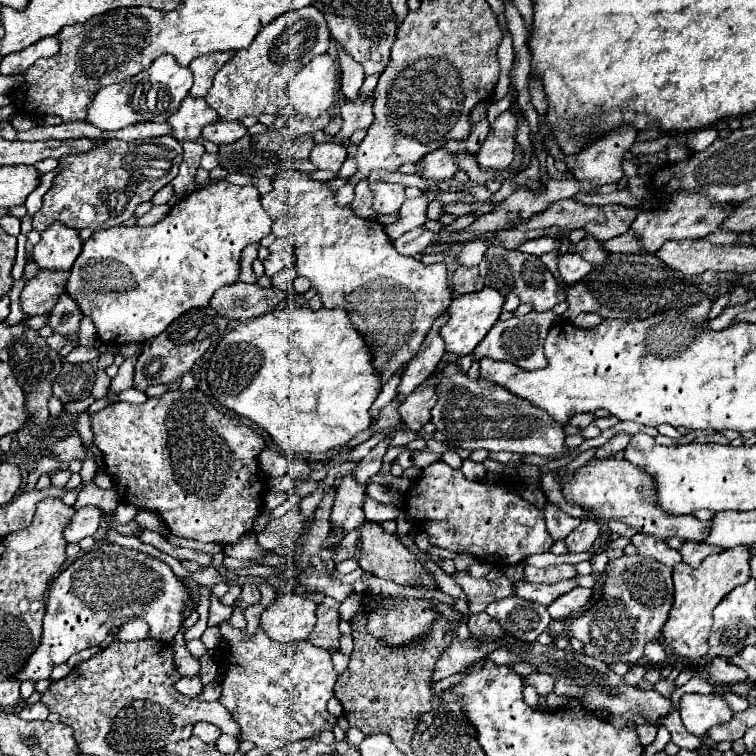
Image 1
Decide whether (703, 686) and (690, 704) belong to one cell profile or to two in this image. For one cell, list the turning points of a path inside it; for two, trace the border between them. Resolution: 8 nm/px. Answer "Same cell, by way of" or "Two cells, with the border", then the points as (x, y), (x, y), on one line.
Two cells, with the border (678, 711), (680, 700), (686, 694), (698, 693), (706, 695), (717, 690)

